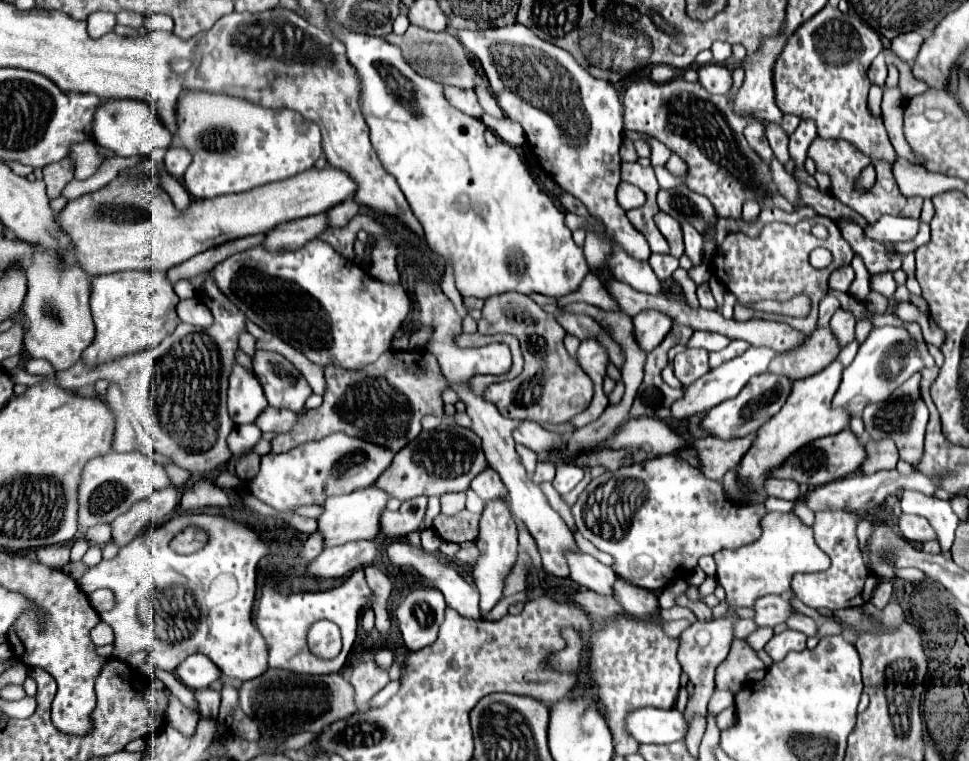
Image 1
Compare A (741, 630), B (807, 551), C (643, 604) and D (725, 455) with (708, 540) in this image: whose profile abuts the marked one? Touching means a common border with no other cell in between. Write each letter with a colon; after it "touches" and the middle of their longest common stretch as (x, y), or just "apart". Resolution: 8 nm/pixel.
A: apart
B: touches (745, 543)
C: touches (637, 585)
D: touches (706, 476)

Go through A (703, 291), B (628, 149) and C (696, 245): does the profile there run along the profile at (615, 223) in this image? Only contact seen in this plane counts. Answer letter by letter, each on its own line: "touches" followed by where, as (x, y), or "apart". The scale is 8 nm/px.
A: apart
B: touches (619, 151)
C: apart

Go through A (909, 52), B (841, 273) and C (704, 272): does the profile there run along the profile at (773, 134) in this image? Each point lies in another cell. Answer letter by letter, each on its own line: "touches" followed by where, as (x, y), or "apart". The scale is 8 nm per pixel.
A: apart
B: apart
C: apart

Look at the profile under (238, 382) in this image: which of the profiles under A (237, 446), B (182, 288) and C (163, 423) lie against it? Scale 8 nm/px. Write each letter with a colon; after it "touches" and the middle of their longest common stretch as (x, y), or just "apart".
A: touches (245, 424)
B: apart
C: touches (227, 396)

